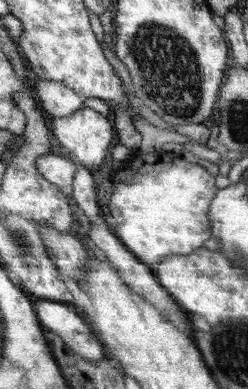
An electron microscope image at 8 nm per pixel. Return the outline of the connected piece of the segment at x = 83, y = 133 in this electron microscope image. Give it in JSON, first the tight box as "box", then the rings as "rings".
{"box":[48,106,114,167],"rings":[[[87,106],[78,109],[76,113],[68,115],[68,117],[48,117],[48,125],[52,127],[54,137],[58,139],[58,143],[69,149],[70,154],[77,163],[81,163],[82,166],[88,167],[88,165],[103,165],[104,159],[108,157],[110,153],[110,147],[114,143],[114,127],[112,123],[108,121],[108,117],[96,113],[94,109],[88,109]]]}

